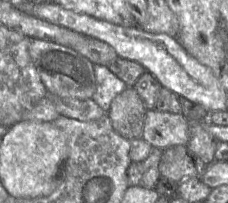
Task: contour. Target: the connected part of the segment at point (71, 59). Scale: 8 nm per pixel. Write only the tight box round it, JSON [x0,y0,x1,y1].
[28,39,96,99]

